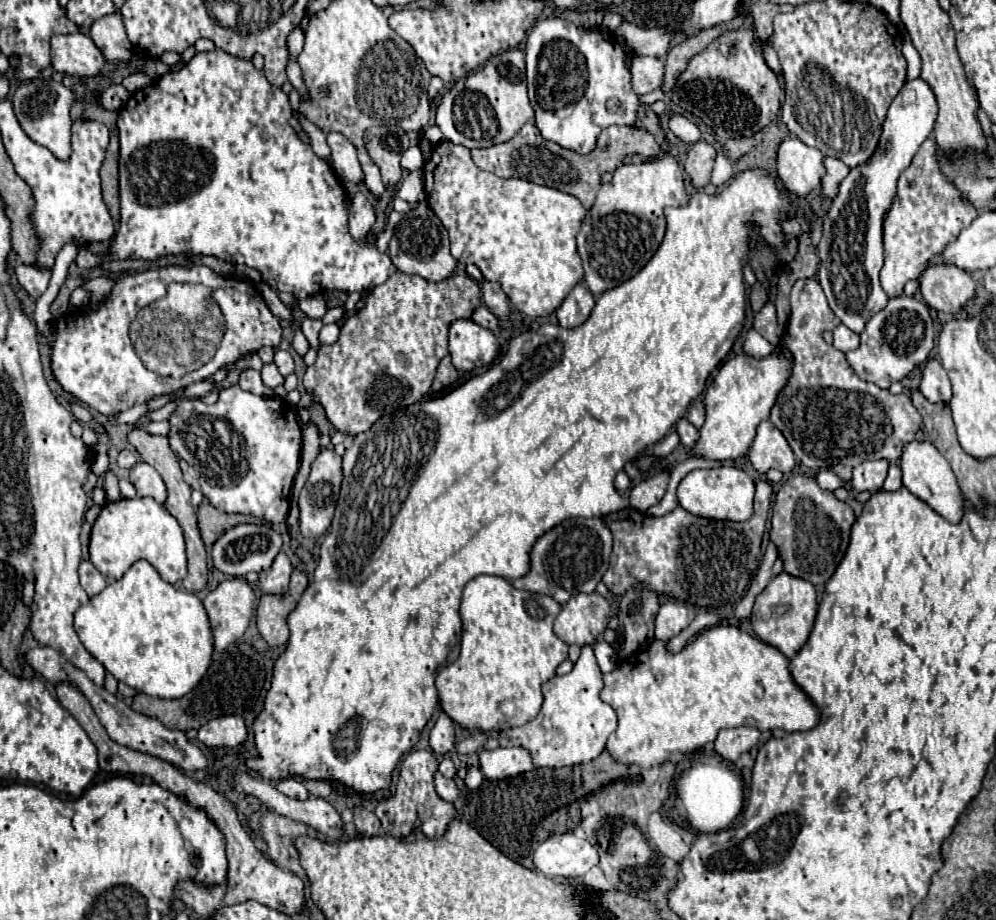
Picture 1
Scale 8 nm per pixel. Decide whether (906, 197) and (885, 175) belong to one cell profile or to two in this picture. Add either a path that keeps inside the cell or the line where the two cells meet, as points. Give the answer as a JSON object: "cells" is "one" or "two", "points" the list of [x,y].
{"cells":"two","points":[[880,272],[884,265],[883,221],[895,198],[900,174],[911,164],[912,158],[915,156],[915,153],[918,153],[920,146],[932,136]]}

